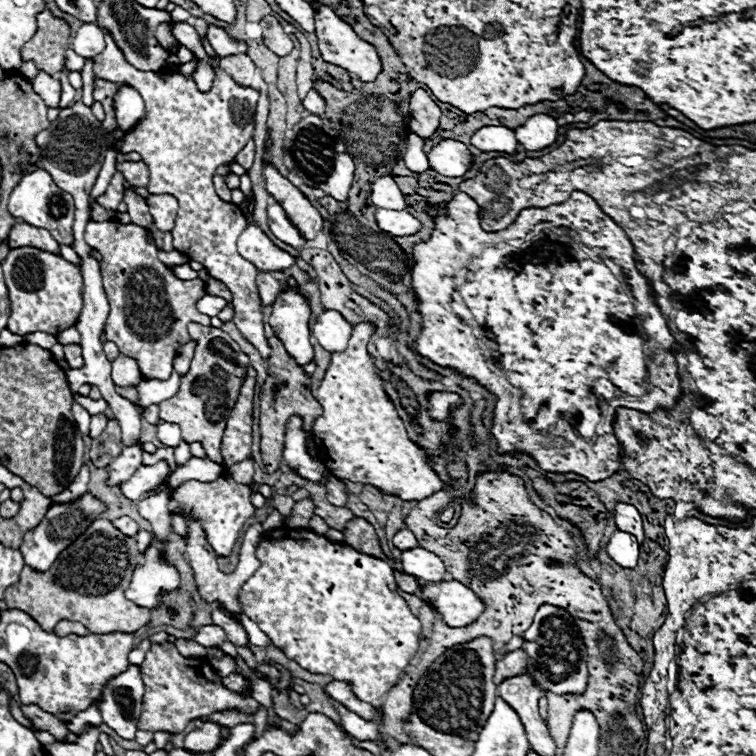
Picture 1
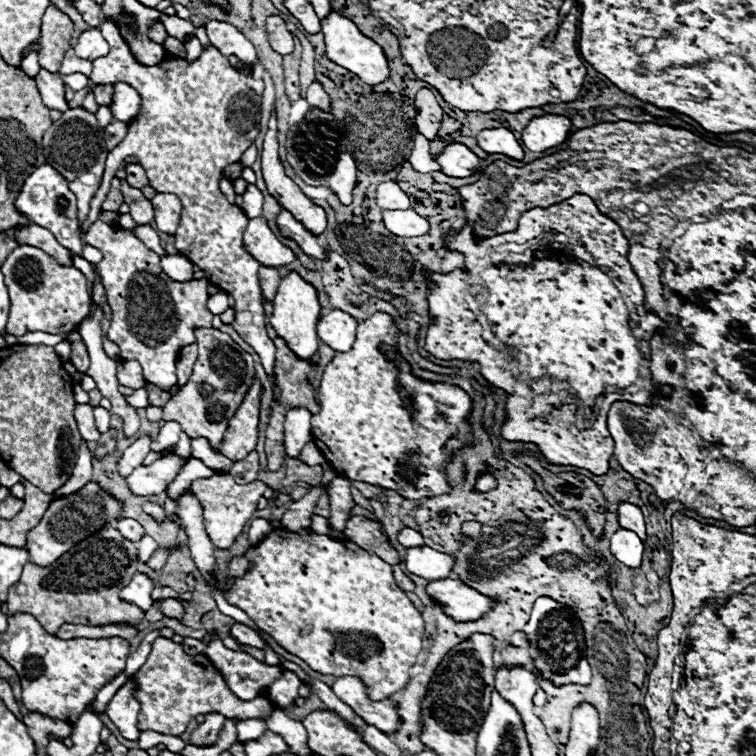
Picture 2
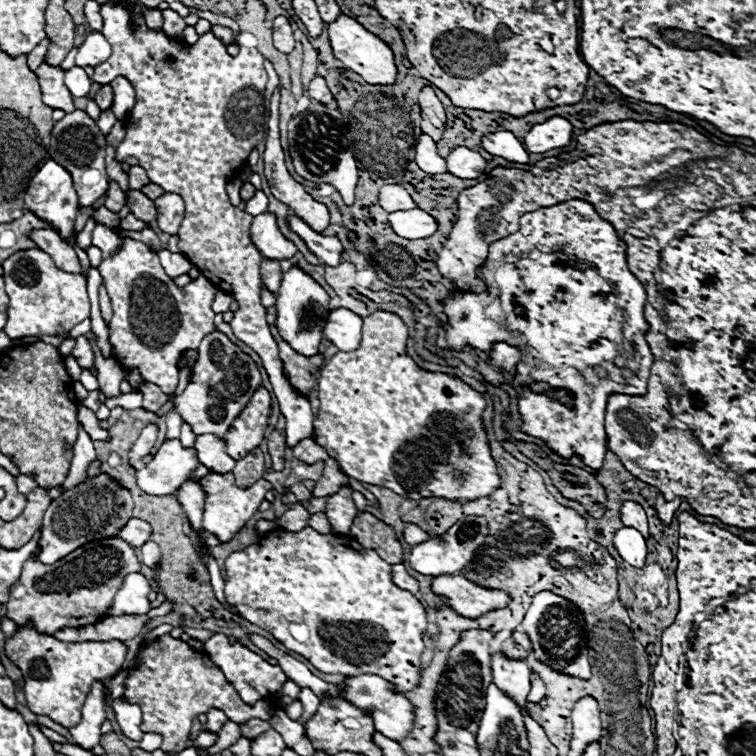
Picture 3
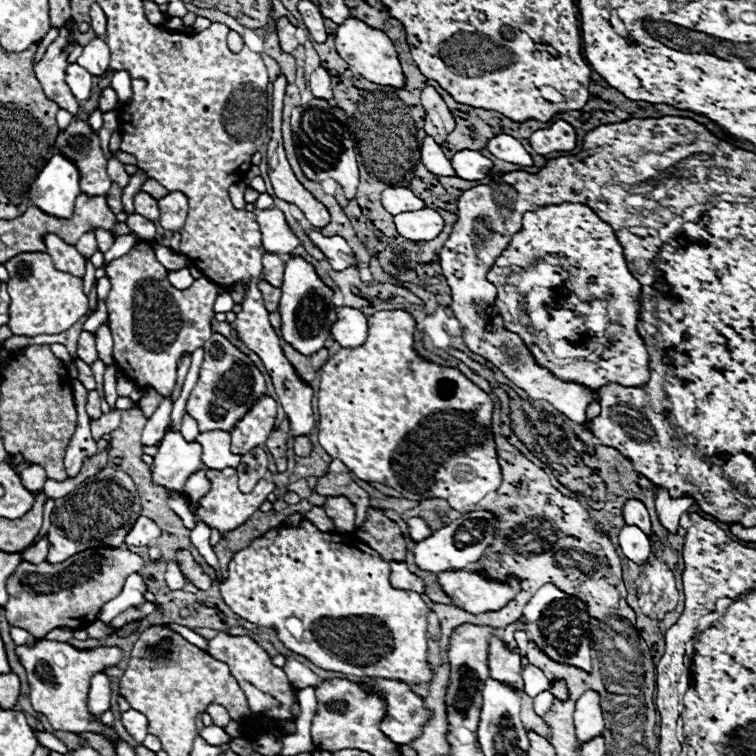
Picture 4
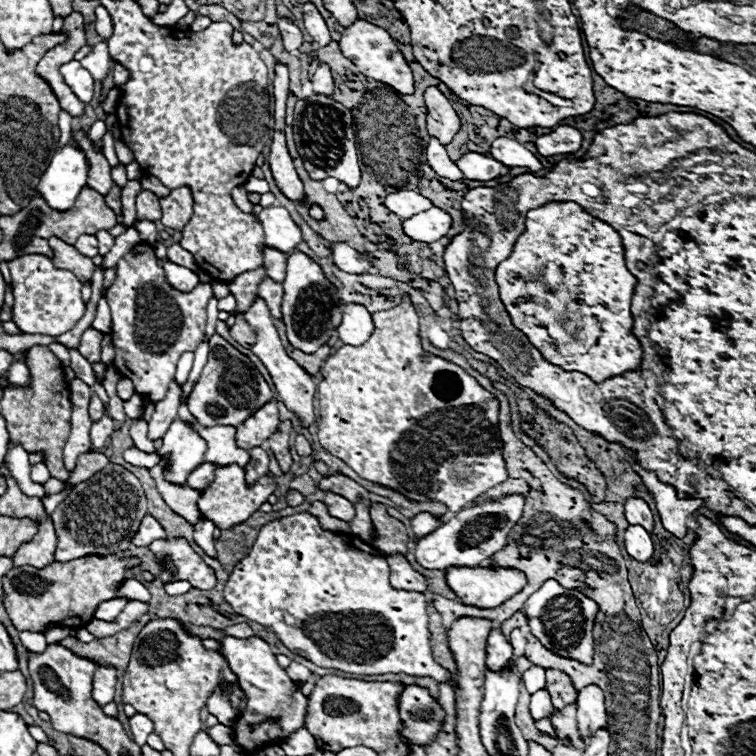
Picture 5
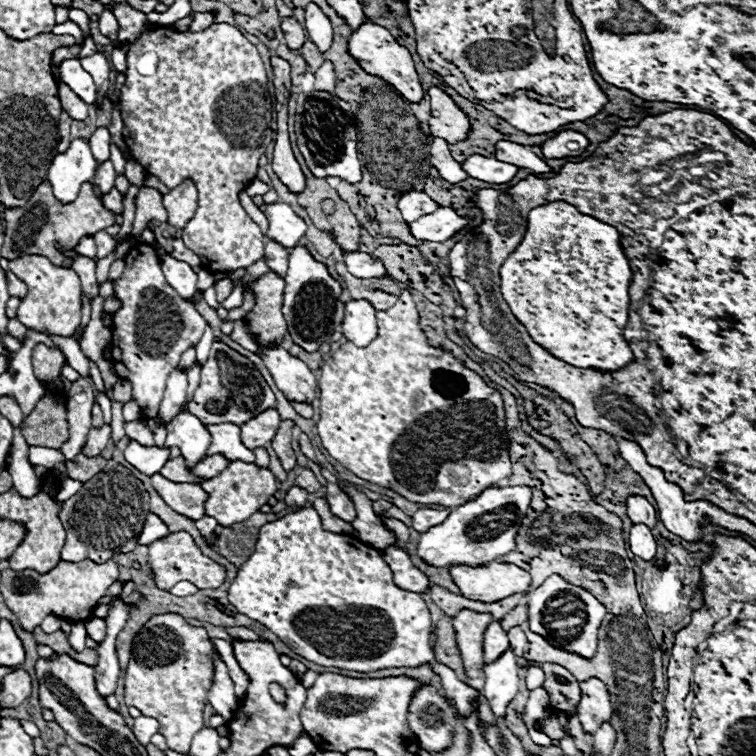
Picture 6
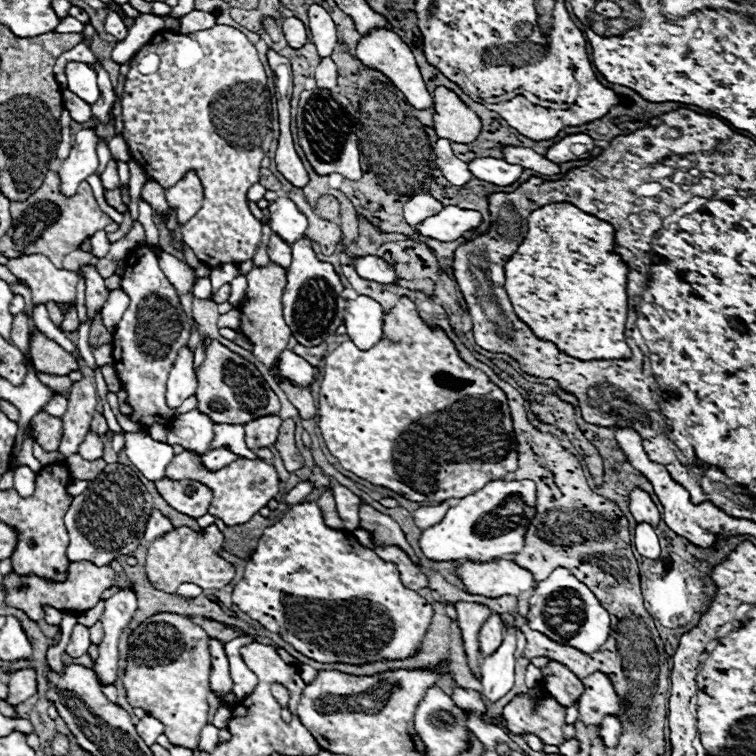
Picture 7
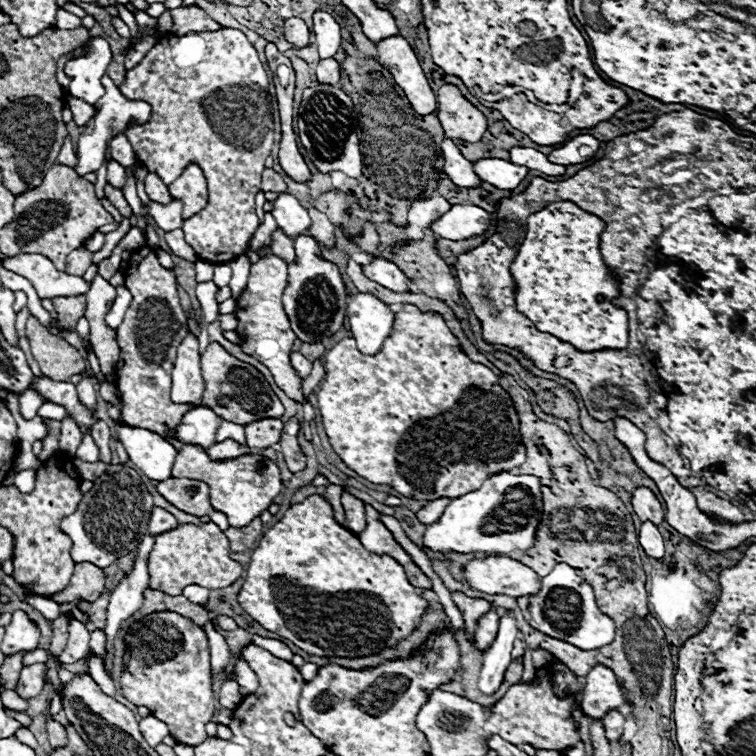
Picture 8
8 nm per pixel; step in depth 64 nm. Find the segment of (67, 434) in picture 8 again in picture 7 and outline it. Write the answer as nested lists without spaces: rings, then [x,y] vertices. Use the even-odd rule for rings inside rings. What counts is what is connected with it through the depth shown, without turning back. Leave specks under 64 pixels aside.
[[[83,377],[80,382],[72,384],[68,412],[62,418],[64,436],[58,448],[64,456],[72,456],[78,452],[78,446],[84,442],[84,436],[90,430],[97,404],[98,394],[94,377]]]

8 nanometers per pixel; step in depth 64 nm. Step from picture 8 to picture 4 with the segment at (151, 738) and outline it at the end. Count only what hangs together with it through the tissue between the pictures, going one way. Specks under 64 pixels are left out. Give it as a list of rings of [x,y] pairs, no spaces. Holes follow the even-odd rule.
[[[128,710],[128,712],[122,712],[122,724],[124,728],[128,730],[128,734],[138,742],[142,744],[146,734],[148,734],[148,720],[142,712],[138,710]]]

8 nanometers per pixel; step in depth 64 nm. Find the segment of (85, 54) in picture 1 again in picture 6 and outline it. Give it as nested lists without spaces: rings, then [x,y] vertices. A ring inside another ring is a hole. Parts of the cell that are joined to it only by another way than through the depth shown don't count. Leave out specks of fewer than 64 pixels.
[[[92,54],[91,56],[86,56],[86,58],[80,58],[82,66],[86,70],[90,70],[94,82],[96,82],[96,88],[98,88],[98,106],[108,98],[108,84],[110,84],[110,68],[108,68],[108,60],[104,54]]]

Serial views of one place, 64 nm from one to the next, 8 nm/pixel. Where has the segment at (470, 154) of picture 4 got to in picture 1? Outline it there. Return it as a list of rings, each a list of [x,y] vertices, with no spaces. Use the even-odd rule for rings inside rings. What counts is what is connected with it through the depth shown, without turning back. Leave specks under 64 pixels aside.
[[[444,140],[428,152],[430,168],[442,176],[464,176],[472,166],[474,156],[466,148],[466,144],[458,140]]]

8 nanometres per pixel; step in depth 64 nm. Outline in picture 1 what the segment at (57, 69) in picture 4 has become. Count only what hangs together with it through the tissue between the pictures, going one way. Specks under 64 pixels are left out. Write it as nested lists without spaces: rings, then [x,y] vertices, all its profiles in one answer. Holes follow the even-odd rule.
[[[38,72],[38,76],[32,80],[32,88],[36,94],[40,94],[40,98],[46,102],[48,108],[58,108],[60,106],[60,94],[62,94],[62,86],[56,78],[52,78],[46,72]]]

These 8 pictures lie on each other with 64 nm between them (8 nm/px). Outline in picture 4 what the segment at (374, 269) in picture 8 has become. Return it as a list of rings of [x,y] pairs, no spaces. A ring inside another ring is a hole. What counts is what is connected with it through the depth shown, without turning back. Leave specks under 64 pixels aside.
[[[306,230],[306,232],[310,236],[310,240],[326,254],[326,258],[334,270],[346,270],[348,266],[356,266],[354,252],[344,238],[340,238],[340,236],[326,238],[316,230]]]

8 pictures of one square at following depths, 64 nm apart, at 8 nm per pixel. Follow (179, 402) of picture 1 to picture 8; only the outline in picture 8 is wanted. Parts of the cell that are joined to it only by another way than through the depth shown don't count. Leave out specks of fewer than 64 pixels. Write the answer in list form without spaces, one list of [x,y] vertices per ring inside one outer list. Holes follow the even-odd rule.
[[[212,342],[202,354],[202,370],[206,378],[204,406],[212,408],[220,418],[236,424],[250,424],[258,418],[282,418],[284,406],[266,378],[254,366],[230,356],[218,342]]]

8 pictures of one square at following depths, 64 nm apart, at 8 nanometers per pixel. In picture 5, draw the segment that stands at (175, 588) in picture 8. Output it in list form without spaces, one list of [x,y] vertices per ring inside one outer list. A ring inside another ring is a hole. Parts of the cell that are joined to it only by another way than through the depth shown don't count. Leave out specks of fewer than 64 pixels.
[[[186,538],[156,540],[150,544],[150,550],[160,564],[160,578],[164,584],[172,580],[188,580],[198,590],[212,590],[216,586],[216,572],[192,550]],[[166,558],[170,558],[176,566],[176,576],[168,570]]]

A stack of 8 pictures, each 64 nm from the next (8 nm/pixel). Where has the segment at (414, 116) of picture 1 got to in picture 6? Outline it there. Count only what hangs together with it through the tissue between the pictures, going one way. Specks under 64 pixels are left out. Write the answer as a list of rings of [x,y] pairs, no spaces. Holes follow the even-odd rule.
[[[438,86],[428,90],[428,100],[432,106],[430,116],[430,132],[438,138],[444,138],[450,142],[460,142],[462,138],[468,138],[470,132],[470,118],[464,110],[456,106],[456,102]]]

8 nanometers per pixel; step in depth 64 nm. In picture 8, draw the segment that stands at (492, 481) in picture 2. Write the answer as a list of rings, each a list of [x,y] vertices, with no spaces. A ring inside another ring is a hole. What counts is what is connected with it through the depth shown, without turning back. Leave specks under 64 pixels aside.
[[[406,304],[400,312],[396,312],[392,334],[386,338],[380,354],[364,356],[356,348],[354,338],[344,338],[324,356],[324,368],[326,368],[326,376],[324,376],[318,392],[318,410],[322,414],[322,422],[324,422],[324,430],[328,434],[328,440],[334,446],[336,454],[346,462],[346,466],[350,466],[362,478],[366,478],[374,484],[390,484],[394,490],[398,490],[400,494],[414,498],[414,500],[436,500],[442,496],[458,498],[462,494],[478,490],[478,486],[482,486],[482,482],[486,478],[490,478],[492,474],[496,474],[498,470],[512,470],[526,460],[526,446],[524,446],[522,436],[520,436],[520,420],[518,420],[518,414],[516,414],[516,408],[514,408],[510,394],[498,384],[498,376],[490,368],[486,368],[484,364],[472,362],[462,352],[458,338],[450,332],[450,328],[446,326],[444,318],[438,312],[420,312],[416,306]],[[456,404],[458,404],[458,422],[422,422],[422,420],[432,420],[434,416],[446,414]]]

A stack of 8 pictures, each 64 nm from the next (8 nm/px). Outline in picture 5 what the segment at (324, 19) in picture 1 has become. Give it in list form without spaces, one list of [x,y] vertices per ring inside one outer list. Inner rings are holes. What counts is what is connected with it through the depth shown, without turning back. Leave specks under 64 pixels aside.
[[[356,20],[352,26],[348,26],[344,30],[344,34],[340,38],[340,50],[346,58],[350,58],[358,66],[358,70],[364,76],[384,82],[400,94],[414,94],[414,74],[412,74],[404,54],[400,52],[400,48],[396,46],[392,36],[384,28],[374,26],[366,20]]]

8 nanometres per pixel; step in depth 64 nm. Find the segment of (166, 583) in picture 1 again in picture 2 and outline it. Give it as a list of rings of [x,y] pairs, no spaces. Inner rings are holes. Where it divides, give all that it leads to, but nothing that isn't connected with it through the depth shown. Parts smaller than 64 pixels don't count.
[[[136,572],[136,574],[132,576],[130,584],[122,588],[120,598],[122,598],[122,600],[126,600],[126,602],[134,602],[140,610],[144,610],[144,612],[146,612],[146,610],[154,604],[154,600],[150,598],[152,590],[154,590],[154,582],[152,582],[148,576],[144,576],[144,574]]]

